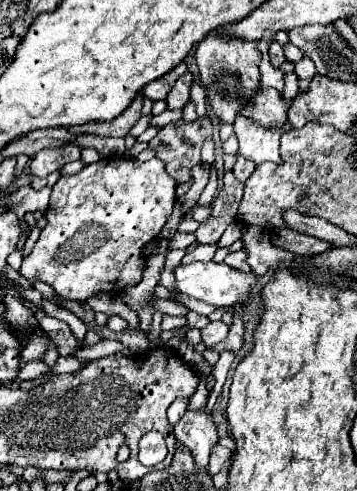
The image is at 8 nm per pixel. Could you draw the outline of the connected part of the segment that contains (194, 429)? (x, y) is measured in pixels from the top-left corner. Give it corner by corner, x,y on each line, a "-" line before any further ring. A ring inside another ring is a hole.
206,409
186,411
184,417
174,425
174,435
178,441
190,447
196,459
196,467
200,471
206,471
210,459
210,447
218,443
218,431
212,415
208,415

